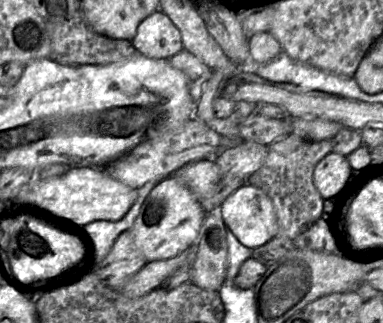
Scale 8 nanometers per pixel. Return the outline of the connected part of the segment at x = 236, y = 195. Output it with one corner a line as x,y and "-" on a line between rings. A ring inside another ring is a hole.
244,184
226,198
220,209
224,224
246,247
254,249
278,238
279,227
274,206
271,199
259,188

